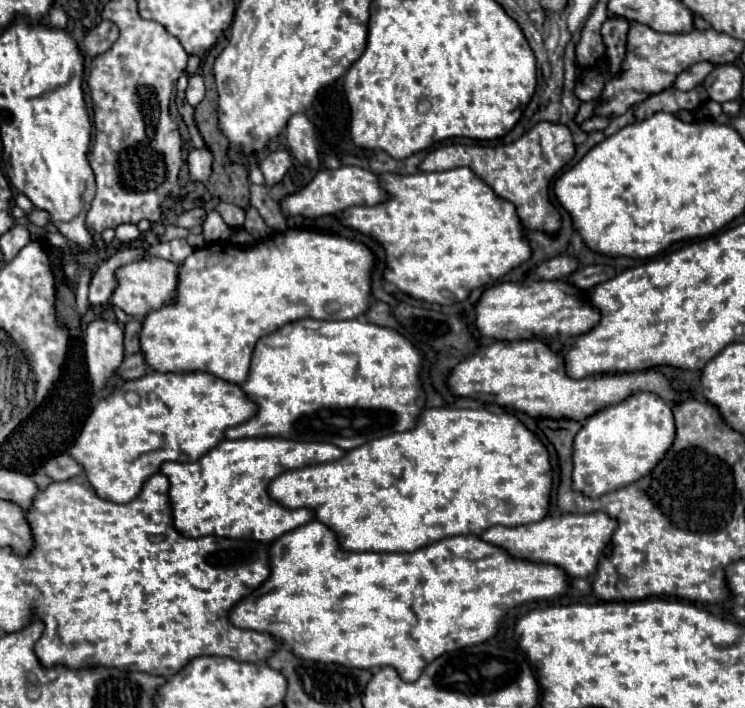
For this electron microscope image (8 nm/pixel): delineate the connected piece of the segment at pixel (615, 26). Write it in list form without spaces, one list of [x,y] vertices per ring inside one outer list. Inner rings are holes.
[[[608,17],[602,25],[602,39],[606,45],[606,57],[608,57],[608,71],[612,77],[616,77],[622,69],[622,61],[626,55],[626,35],[628,35],[630,23],[622,17]]]

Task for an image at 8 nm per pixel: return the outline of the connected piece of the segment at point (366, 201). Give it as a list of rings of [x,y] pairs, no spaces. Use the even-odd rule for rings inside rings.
[[[338,167],[338,169],[322,169],[316,173],[316,177],[294,195],[286,195],[280,201],[282,215],[286,217],[322,217],[322,215],[336,215],[348,207],[354,205],[376,205],[386,199],[386,193],[378,185],[378,177],[366,169],[360,167]]]

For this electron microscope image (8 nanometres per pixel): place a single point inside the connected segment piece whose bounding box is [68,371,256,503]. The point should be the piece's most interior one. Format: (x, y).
(179, 417)

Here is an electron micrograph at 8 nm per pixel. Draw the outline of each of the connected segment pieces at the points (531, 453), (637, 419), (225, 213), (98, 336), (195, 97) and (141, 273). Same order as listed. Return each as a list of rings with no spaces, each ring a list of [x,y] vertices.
[[[424,409],[416,419],[416,427],[410,431],[392,433],[392,435],[384,435],[380,439],[368,441],[352,451],[346,451],[346,455],[342,459],[332,461],[332,463],[320,463],[320,465],[294,469],[294,471],[284,471],[282,475],[278,475],[278,479],[274,479],[268,485],[268,495],[276,503],[282,503],[282,507],[290,507],[290,509],[306,507],[306,509],[314,511],[314,517],[320,523],[326,523],[326,527],[330,527],[338,535],[338,543],[340,543],[342,551],[398,551],[398,553],[404,553],[404,551],[416,551],[420,547],[426,547],[430,543],[436,543],[436,541],[440,541],[444,537],[452,537],[452,535],[480,535],[482,531],[486,531],[494,525],[518,527],[518,525],[526,525],[526,523],[536,523],[538,519],[546,517],[550,487],[552,487],[552,467],[550,467],[548,451],[538,441],[538,437],[532,431],[528,431],[514,415],[508,415],[508,413],[496,415],[486,409]]]
[[[636,391],[618,405],[610,405],[586,419],[574,437],[572,487],[596,499],[648,475],[674,441],[674,417],[656,393]]]
[[[220,203],[220,215],[230,227],[240,227],[244,223],[244,209],[232,203]]]
[[[94,319],[84,333],[84,351],[90,379],[96,389],[102,389],[124,359],[122,329],[116,321]]]
[[[192,75],[188,89],[186,89],[186,101],[196,107],[204,99],[204,79],[200,75]]]
[[[146,257],[146,259],[118,267],[114,277],[116,277],[116,289],[110,301],[128,315],[146,317],[150,311],[164,307],[174,299],[174,287],[178,283],[178,265],[166,259]]]

